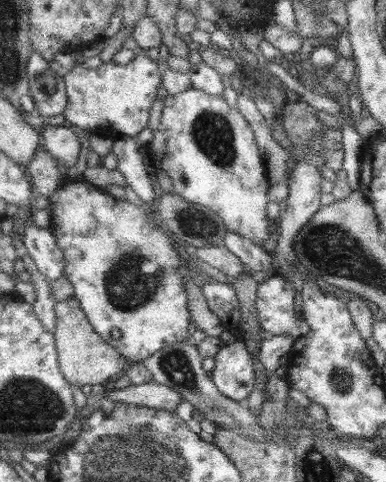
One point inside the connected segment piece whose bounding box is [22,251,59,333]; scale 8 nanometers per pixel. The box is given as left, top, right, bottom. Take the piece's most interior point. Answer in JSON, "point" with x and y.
{"point":[46,303]}

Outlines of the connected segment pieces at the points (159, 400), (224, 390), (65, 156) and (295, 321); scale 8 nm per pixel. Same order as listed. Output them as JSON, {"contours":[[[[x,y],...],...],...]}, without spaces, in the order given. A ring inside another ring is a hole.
{"contours":[[[[153,380],[151,383],[132,385],[118,391],[113,390],[113,399],[132,403],[136,406],[152,406],[157,409],[178,410],[178,406],[185,401],[184,395]]],[[[238,333],[238,339],[234,343],[223,344],[213,360],[215,361],[215,366],[212,370],[211,379],[216,388],[224,396],[240,403],[245,403],[250,392],[256,386],[256,372],[254,371],[252,354],[246,349],[244,337]]],[[[47,125],[43,146],[54,155],[62,164],[66,164],[72,171],[78,166],[78,160],[82,156],[83,145],[81,139],[70,127],[64,125]]],[[[273,272],[258,286],[256,310],[265,336],[288,334],[297,339],[309,331],[303,315],[296,314],[293,282]]]]}

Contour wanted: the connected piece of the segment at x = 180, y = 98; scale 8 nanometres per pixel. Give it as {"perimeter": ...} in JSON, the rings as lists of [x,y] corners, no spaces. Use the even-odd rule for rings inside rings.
{"perimeter":[[[194,87],[169,95],[164,101],[162,122],[154,132],[154,142],[148,146],[152,164],[172,178],[174,192],[210,208],[222,218],[225,229],[263,247],[271,237],[273,225],[266,211],[269,184],[254,132],[246,118],[238,108],[228,106],[223,96],[213,96]]]}

